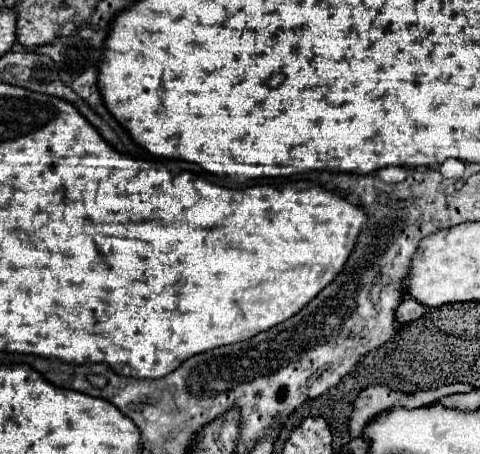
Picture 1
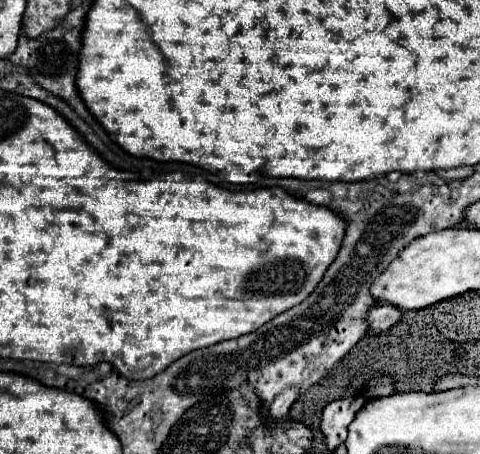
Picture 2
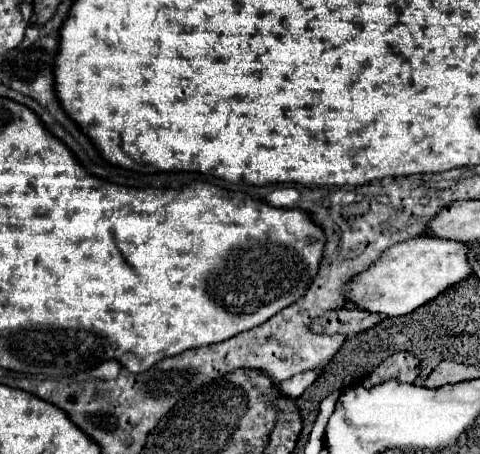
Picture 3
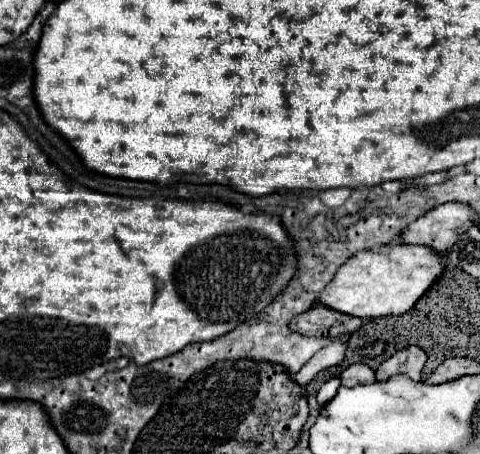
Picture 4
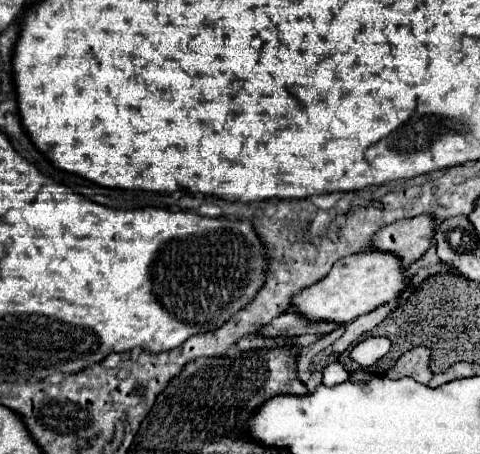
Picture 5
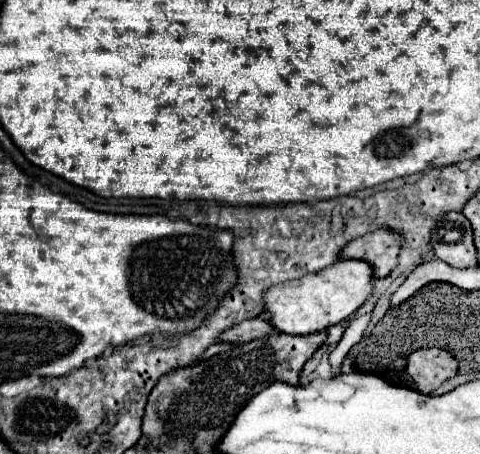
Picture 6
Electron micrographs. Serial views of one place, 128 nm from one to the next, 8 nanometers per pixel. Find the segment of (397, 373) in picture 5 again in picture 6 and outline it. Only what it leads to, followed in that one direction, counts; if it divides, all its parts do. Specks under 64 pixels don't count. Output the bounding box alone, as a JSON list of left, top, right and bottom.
[406,348,458,394]

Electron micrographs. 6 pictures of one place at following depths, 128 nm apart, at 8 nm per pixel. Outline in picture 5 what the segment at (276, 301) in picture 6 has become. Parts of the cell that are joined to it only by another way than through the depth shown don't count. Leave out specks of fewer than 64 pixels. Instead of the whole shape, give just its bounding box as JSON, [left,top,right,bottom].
[290,250,410,324]

